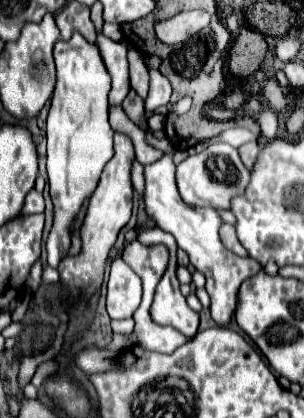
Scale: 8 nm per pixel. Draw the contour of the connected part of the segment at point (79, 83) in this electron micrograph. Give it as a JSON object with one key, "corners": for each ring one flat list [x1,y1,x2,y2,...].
{"corners":[[81,34,55,44,57,86,47,118,47,172,53,200,53,228,47,238,47,262,57,268,69,254,71,228,85,200,95,192,105,164,113,158,113,128,107,120,109,74,95,44,87,44]]}

